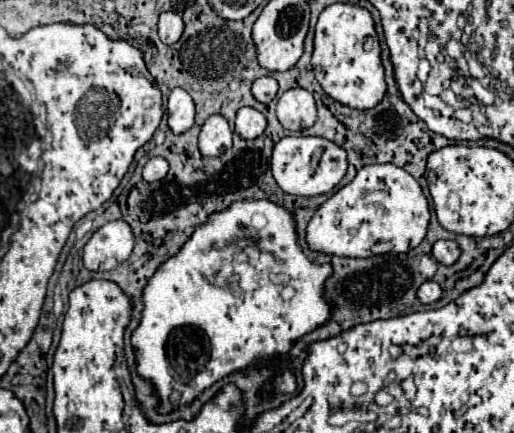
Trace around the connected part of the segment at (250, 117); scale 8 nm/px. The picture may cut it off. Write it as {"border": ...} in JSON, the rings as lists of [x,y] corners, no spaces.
{"border":[[[244,106],[238,110],[236,128],[234,128],[236,134],[240,134],[244,140],[254,140],[262,136],[264,130],[266,130],[266,116],[262,112],[250,106]]]}

